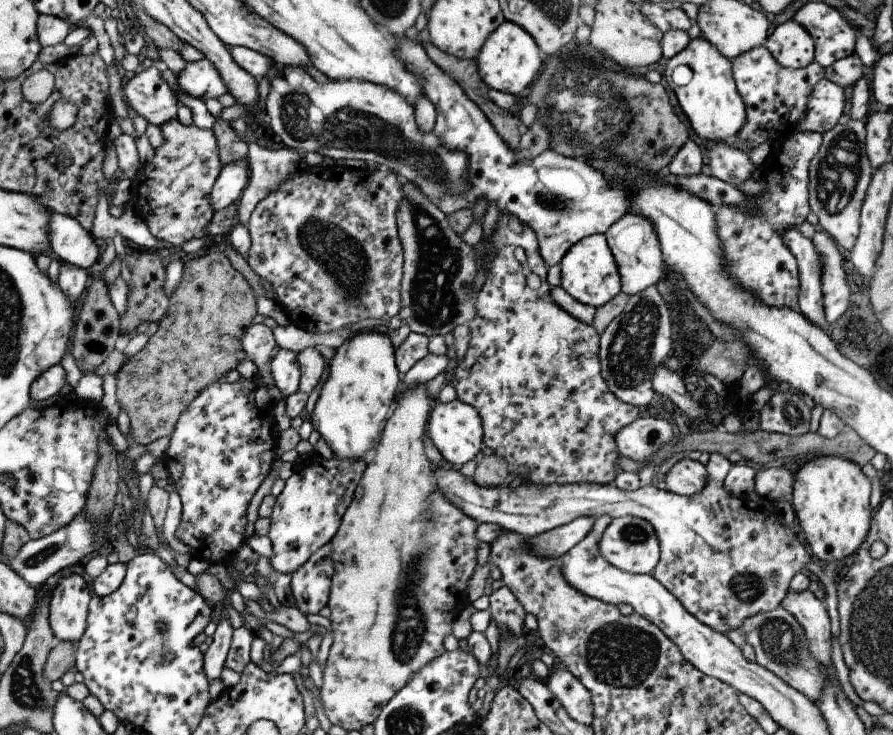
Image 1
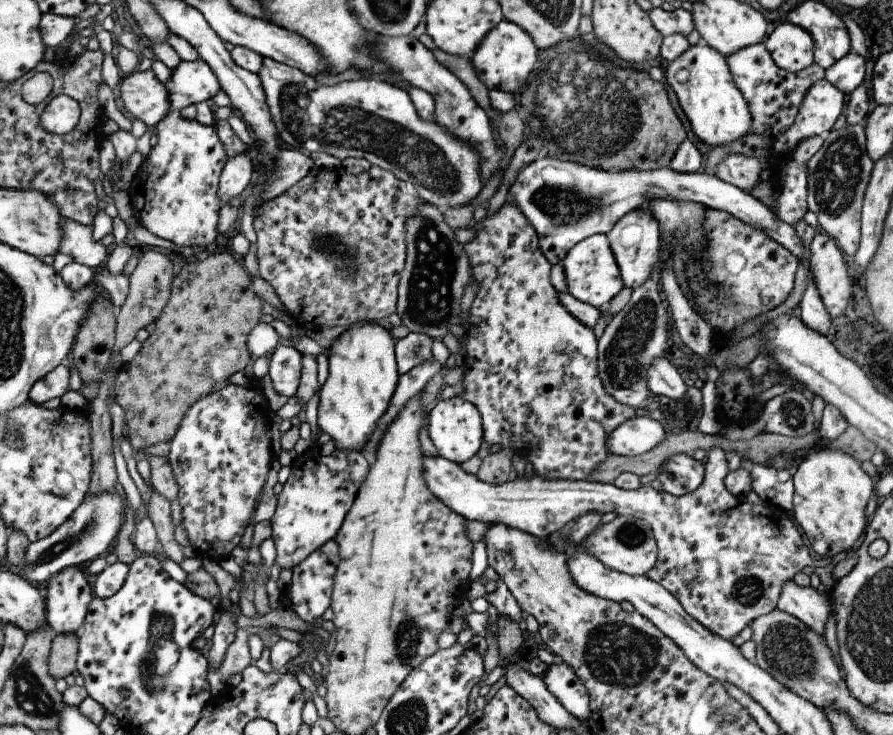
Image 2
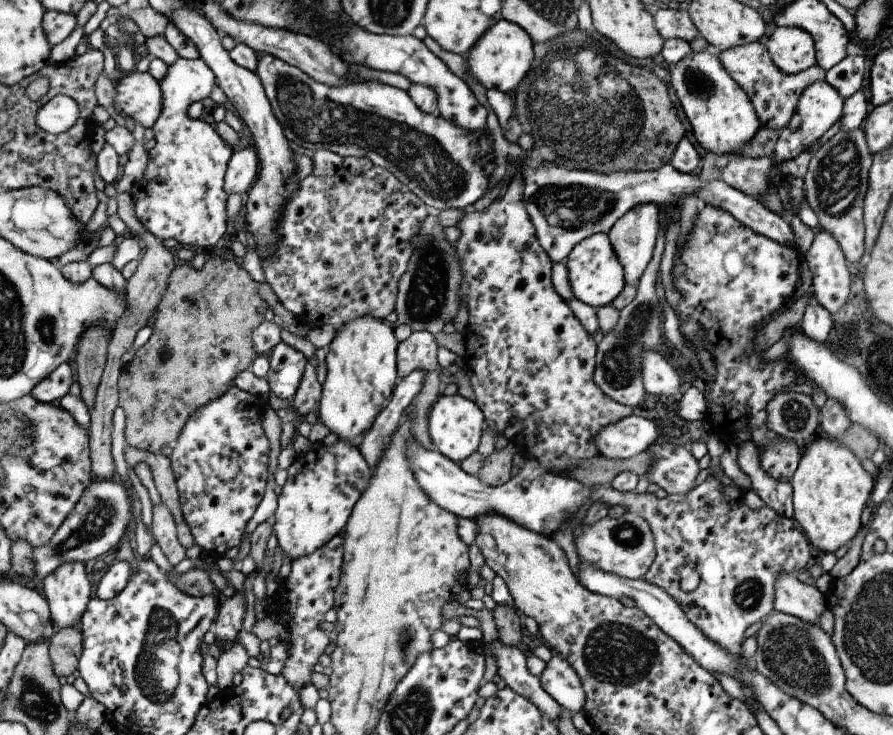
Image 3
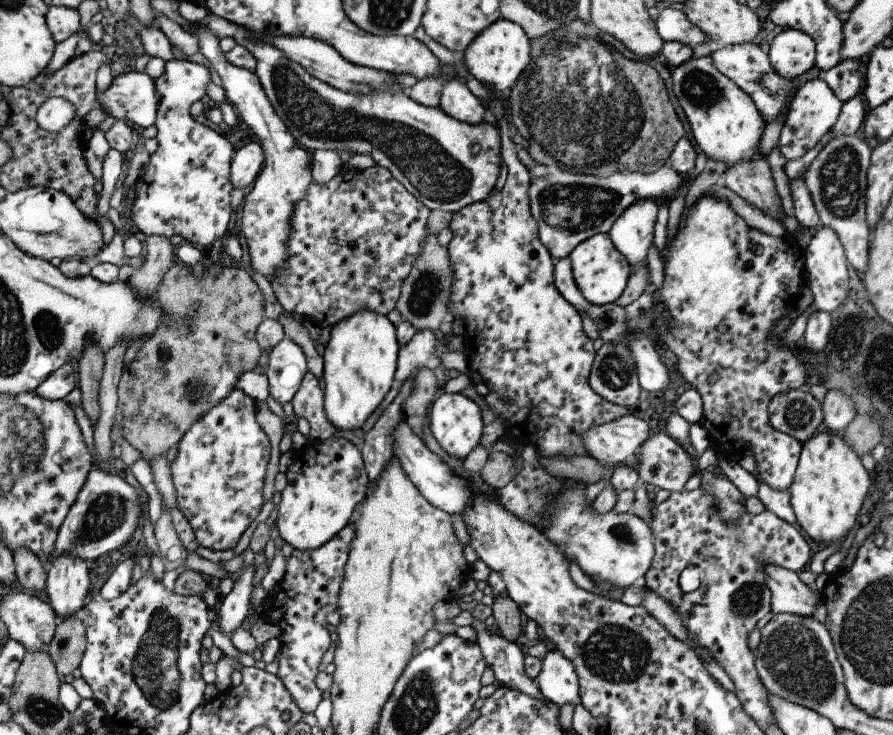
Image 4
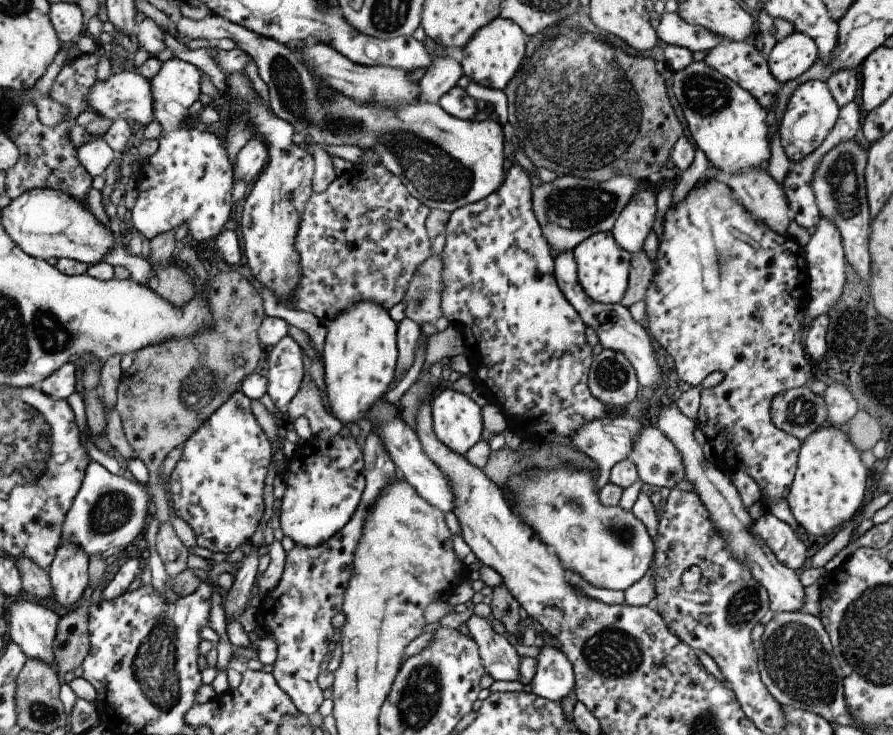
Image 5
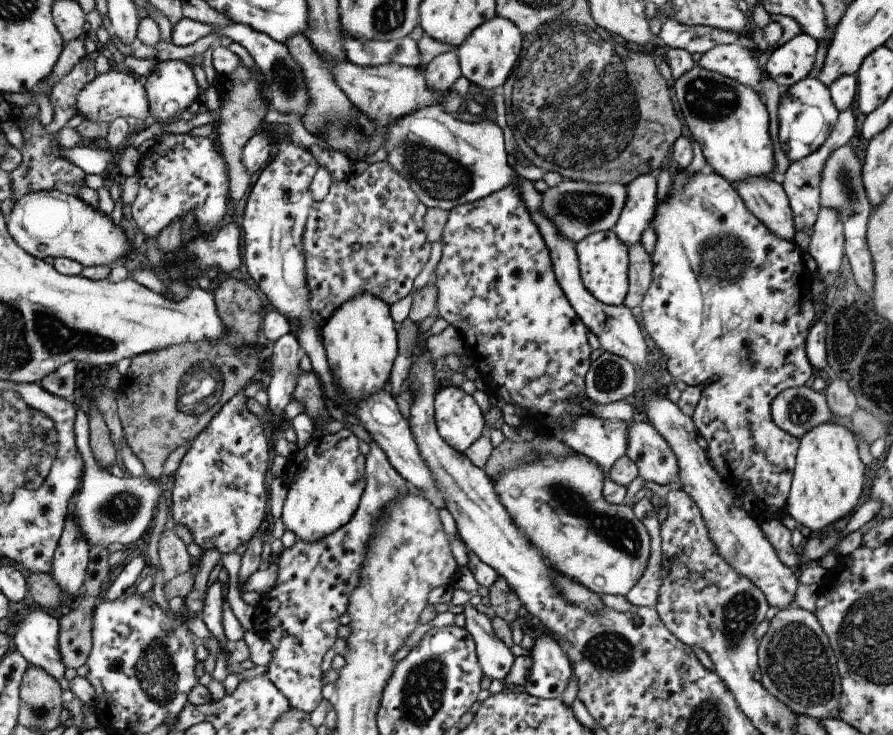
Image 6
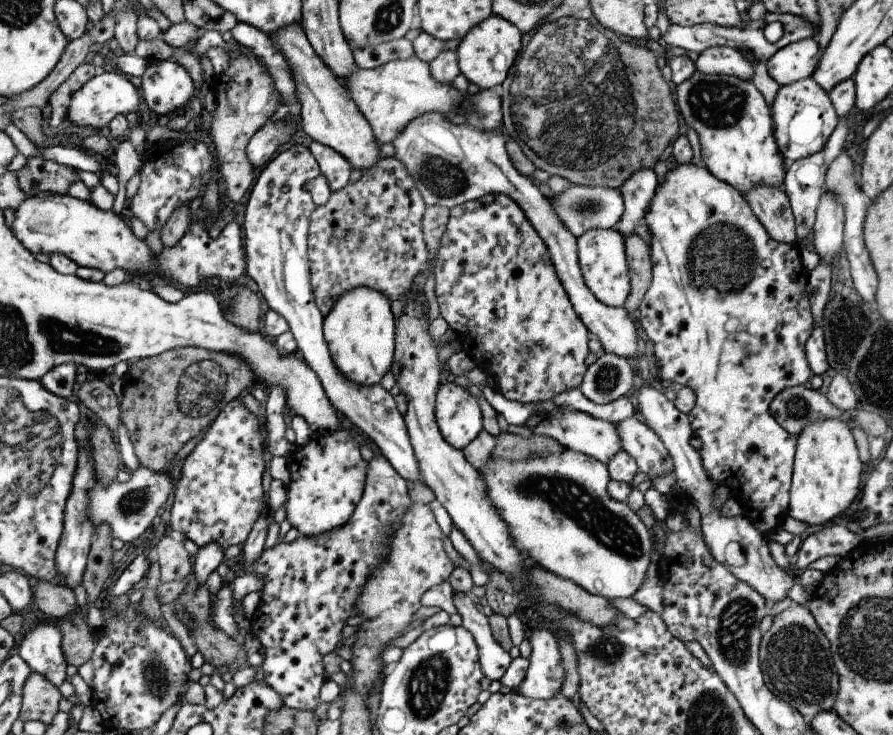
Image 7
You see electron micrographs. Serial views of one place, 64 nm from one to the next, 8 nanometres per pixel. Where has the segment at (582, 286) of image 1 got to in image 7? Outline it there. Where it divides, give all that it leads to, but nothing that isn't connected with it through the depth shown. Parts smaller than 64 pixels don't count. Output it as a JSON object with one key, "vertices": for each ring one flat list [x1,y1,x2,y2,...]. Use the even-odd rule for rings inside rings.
{"vertices":[[590,228,577,238,577,257,584,282,592,294,606,306,624,307,631,284,623,234,616,228]]}

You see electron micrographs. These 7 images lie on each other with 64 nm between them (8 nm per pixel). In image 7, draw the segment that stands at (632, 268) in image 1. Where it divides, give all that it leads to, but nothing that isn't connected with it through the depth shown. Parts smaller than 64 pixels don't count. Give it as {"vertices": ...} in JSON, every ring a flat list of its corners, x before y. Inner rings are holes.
{"vertices":[[642,167,635,170,618,189,623,198,623,215,615,228,624,237,634,233,634,229,642,224,650,201,656,192,659,182,653,168]]}

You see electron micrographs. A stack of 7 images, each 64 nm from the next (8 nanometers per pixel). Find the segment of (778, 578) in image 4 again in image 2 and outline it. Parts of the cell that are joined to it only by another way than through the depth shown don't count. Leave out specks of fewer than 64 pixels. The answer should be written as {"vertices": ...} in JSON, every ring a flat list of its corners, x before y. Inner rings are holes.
{"vertices":[[792,578,783,582,776,606,785,613,799,618,814,632,824,636,824,625,832,613,829,596,820,594,811,586,800,586]]}

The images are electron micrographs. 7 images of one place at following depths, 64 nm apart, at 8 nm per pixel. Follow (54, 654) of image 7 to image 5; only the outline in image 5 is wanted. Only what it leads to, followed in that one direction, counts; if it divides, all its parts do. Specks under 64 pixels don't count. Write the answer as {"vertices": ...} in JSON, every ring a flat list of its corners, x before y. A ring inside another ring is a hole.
{"vertices":[[15,598,9,606,5,616,9,622,8,640,16,643,28,659,42,661,58,673,53,642,61,613,28,598]]}

